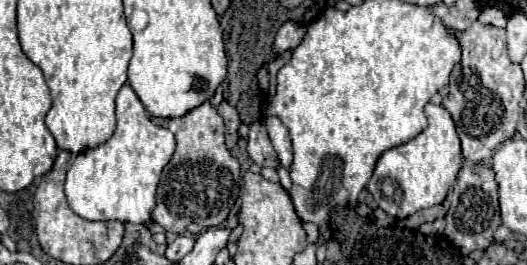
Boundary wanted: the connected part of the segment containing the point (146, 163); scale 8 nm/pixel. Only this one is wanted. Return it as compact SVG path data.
M124 84L116 96L116 132L98 148L74 158L66 174L66 198L70 208L84 220L120 220L144 224L156 208L156 188L164 166L176 150L172 132L150 122L134 90Z

